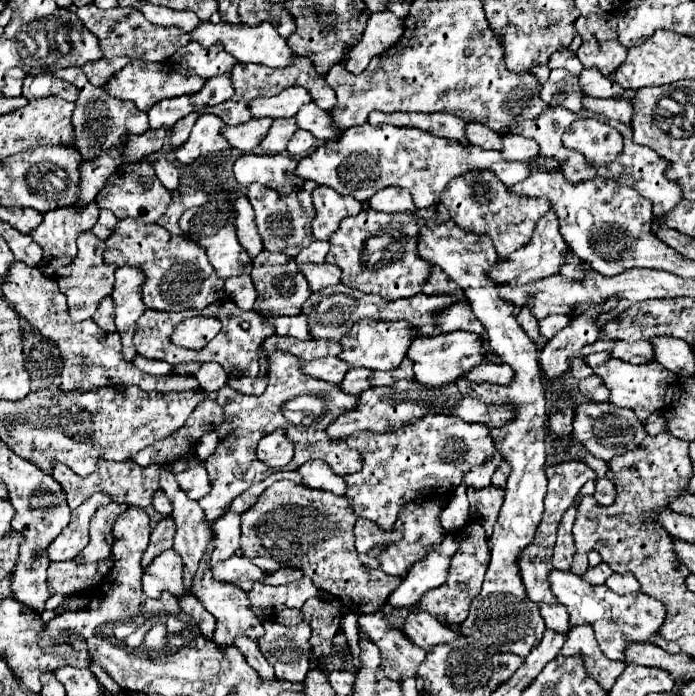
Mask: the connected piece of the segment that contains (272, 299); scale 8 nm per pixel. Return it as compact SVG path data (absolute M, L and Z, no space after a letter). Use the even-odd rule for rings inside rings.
M294 261L286 265L252 265L252 279L258 291L254 311L262 317L298 315L310 297L306 277Z

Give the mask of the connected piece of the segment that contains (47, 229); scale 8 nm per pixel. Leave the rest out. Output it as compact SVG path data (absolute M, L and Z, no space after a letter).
M94 201L90 205L86 205L86 209L82 209L82 213L74 213L74 209L70 207L64 207L64 209L54 209L54 211L48 211L44 215L44 223L34 229L30 233L30 237L42 247L44 251L44 257L42 261L38 263L38 269L42 271L44 277L56 277L56 271L64 265L70 265L70 261L74 261L76 257L76 239L80 233L84 231L90 231L94 225L96 225L96 219L98 219L98 205L94 205Z

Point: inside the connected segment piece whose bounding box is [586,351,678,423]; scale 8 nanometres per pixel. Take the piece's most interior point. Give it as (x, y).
(647, 388)

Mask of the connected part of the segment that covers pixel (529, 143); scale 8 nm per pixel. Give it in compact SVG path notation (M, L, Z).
M506 135L502 155L508 161L526 161L540 153L540 145L534 139L526 139L522 135Z

